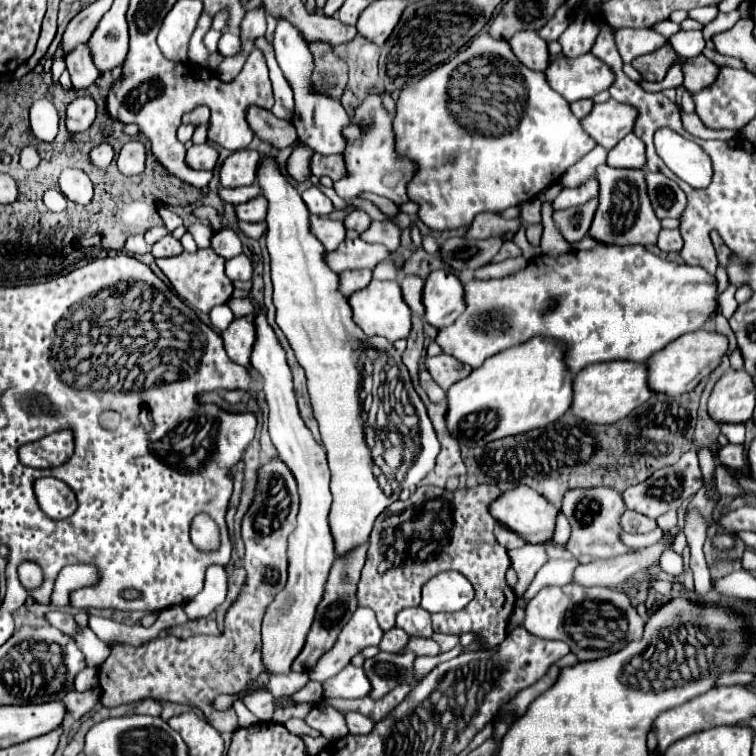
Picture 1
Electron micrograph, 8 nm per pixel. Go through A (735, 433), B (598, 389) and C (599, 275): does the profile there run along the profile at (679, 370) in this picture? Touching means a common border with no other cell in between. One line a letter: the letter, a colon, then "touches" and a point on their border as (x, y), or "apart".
A: apart
B: touches (646, 379)
C: touches (673, 340)

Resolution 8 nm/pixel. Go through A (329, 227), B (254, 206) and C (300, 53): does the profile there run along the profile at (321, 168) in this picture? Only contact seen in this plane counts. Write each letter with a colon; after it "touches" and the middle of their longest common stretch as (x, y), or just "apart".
A: apart
B: apart
C: touches (328, 154)

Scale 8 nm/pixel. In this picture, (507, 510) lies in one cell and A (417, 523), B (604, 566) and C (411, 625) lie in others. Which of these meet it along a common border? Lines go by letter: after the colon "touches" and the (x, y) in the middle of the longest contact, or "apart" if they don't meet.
A: touches (488, 508)
B: apart
C: apart

